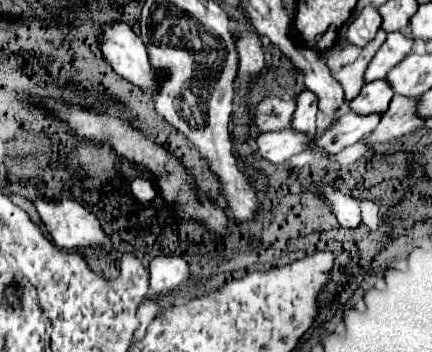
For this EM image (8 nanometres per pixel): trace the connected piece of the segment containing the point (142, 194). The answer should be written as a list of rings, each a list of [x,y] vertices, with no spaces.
[[[135,177],[131,183],[129,183],[129,189],[133,193],[133,197],[141,203],[145,201],[153,201],[157,197],[157,189],[155,189],[155,183],[153,179],[149,177]]]

